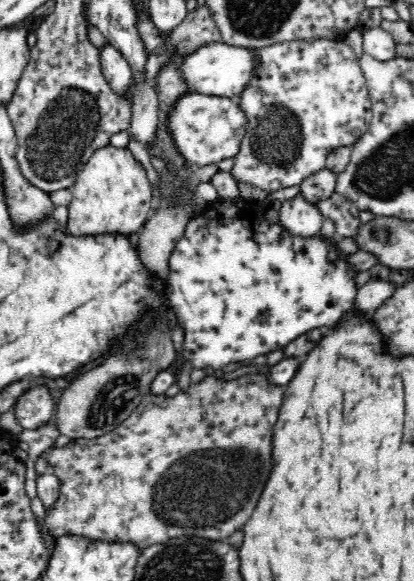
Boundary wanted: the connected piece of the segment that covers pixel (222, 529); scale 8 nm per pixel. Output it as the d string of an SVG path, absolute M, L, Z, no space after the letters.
M254 369L251 373L233 373L224 379L217 379L209 372L203 380L191 382L189 389L180 391L171 398L164 394L156 396L150 393L131 414L127 420L123 420L117 428L97 436L95 438L75 438L63 448L49 448L40 454L45 458L50 466L50 471L60 480L59 496L53 508L45 512L44 526L49 530L49 534L54 537L83 536L87 539L129 542L137 545L140 550L145 547L161 544L169 540L169 537L177 536L195 536L203 537L209 540L225 540L235 532L242 530L242 526L251 518L251 512L257 506L257 500L265 488L269 473L273 468L272 463L272 436L273 429L278 419L278 412L285 396L285 386L271 384L266 379L266 373L263 369Z

